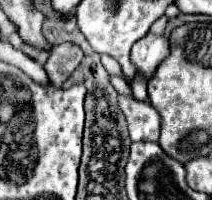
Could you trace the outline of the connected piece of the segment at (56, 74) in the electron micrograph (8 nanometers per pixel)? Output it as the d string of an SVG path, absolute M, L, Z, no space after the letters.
M62 43L56 45L50 51L50 57L44 65L50 81L54 83L54 87L62 87L62 83L74 73L74 69L80 65L82 61L82 49L74 43Z

